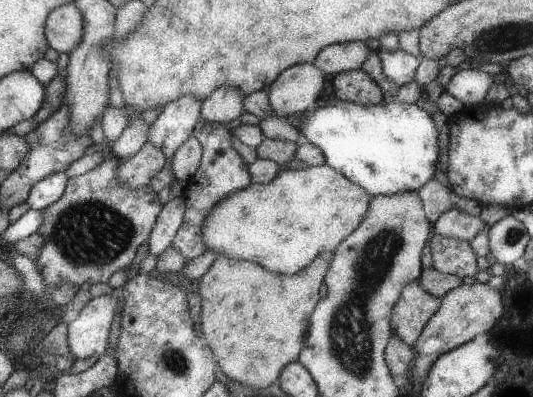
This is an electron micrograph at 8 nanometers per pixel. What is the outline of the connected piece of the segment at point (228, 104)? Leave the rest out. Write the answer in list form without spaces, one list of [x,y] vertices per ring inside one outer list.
[[[231,86],[215,88],[202,100],[200,118],[208,123],[229,123],[244,113],[243,98],[245,96]]]

